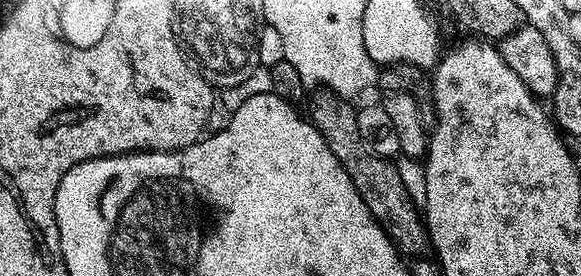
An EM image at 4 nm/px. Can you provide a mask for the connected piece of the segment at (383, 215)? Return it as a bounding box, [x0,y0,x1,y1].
[310,90,429,256]

